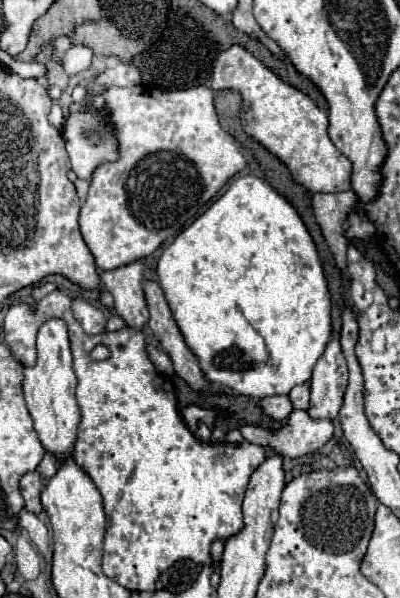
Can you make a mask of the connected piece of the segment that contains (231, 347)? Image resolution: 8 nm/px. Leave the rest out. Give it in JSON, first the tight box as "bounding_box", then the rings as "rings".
{"bounding_box":[158,176,330,398],"rings":[[[238,176],[232,180],[232,184],[228,186],[228,190],[192,224],[188,226],[184,232],[180,232],[176,236],[176,240],[162,252],[160,260],[158,260],[158,282],[170,304],[170,310],[178,322],[178,328],[188,344],[188,348],[196,354],[200,368],[204,370],[206,378],[214,384],[226,386],[236,390],[238,394],[244,396],[256,396],[256,398],[266,398],[266,396],[274,396],[274,394],[288,394],[294,386],[304,384],[312,378],[312,370],[314,364],[318,362],[318,358],[324,354],[324,348],[330,340],[330,292],[328,292],[328,284],[324,278],[324,268],[320,264],[316,246],[312,236],[308,234],[302,218],[298,216],[298,212],[294,210],[294,206],[280,196],[268,182],[260,180],[258,176]]]}

